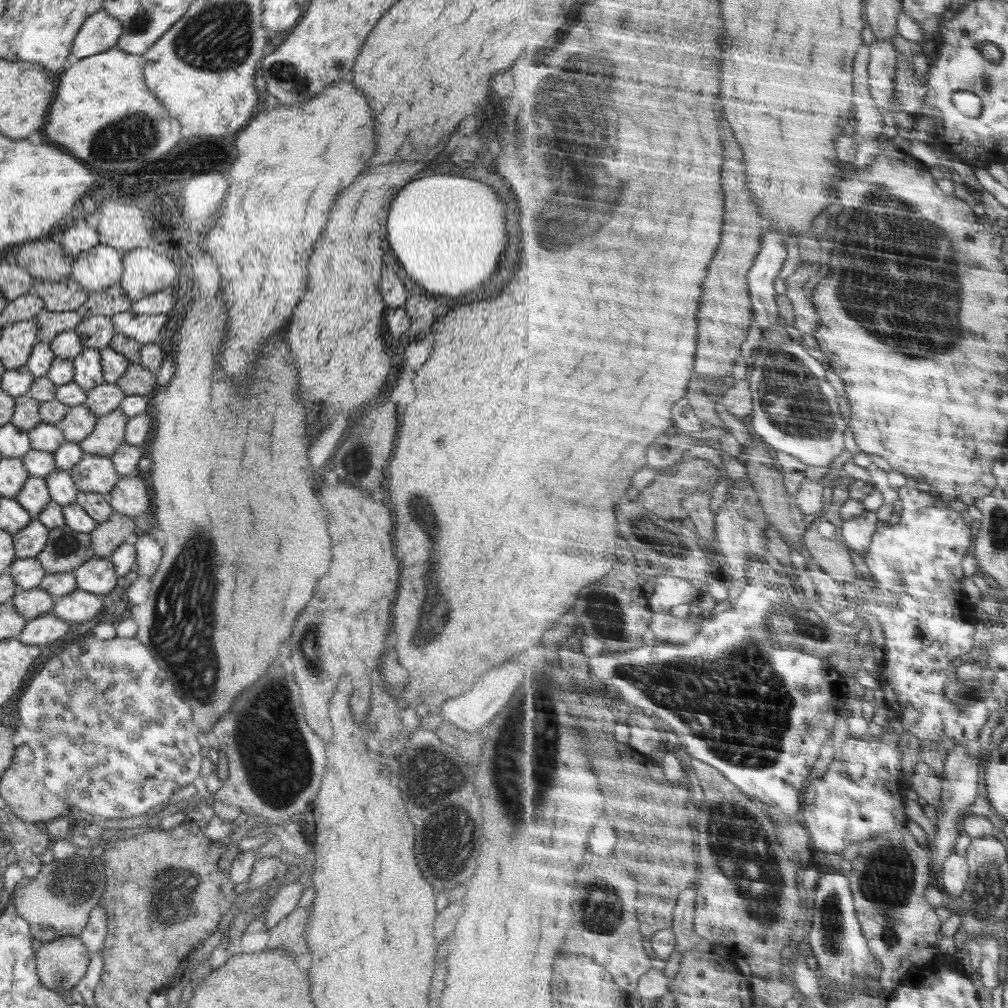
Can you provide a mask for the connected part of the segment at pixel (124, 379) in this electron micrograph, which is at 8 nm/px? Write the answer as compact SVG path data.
M139 362L129 363L124 374L115 382L125 396L147 397L154 395L158 389L156 375Z

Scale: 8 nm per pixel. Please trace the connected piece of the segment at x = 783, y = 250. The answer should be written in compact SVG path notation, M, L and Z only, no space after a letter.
M774 226L766 240L764 250L758 258L758 266L750 272L750 286L754 298L755 320L762 330L778 325L780 310L776 302L776 280L788 260L788 248L782 232Z

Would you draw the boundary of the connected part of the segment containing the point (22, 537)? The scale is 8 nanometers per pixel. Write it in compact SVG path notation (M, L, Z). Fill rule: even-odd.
M37 519L13 535L13 546L17 559L32 559L38 556L48 542L49 530Z

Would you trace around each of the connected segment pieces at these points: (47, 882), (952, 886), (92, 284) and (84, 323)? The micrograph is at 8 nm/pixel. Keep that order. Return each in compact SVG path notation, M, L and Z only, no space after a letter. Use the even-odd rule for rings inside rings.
M76 854L43 864L39 873L27 884L22 897L20 917L29 922L33 939L42 943L58 937L78 937L89 921L91 910L101 898L107 882L100 858Z
M954 853L943 866L943 872L937 883L949 898L961 898L967 892L968 881L971 880L969 860Z
M96 245L74 257L70 277L88 293L118 284L122 276L122 254L111 246Z
M94 315L82 319L75 331L83 348L103 349L110 346L116 332L110 316Z

